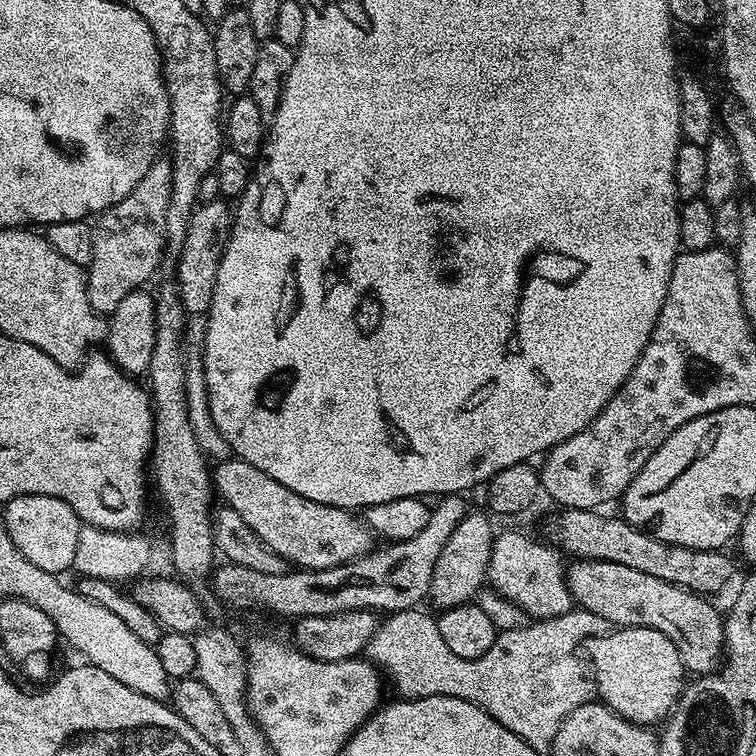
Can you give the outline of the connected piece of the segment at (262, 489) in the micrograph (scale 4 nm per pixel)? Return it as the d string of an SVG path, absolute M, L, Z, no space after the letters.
M228 458L225 464L217 468L215 465L214 488L227 507L242 514L242 522L258 534L267 548L297 569L322 571L350 563L373 551L374 533L359 515L346 508L302 498L302 494L294 494L294 490L282 486L282 482L274 482L270 474L262 474L258 466L250 466L250 462L245 460Z

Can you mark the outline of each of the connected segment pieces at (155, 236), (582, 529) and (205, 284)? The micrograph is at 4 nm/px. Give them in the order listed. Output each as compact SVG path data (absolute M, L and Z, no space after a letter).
M158 158L142 174L142 182L114 207L99 213L94 224L94 258L86 265L90 306L97 314L111 314L114 306L144 284L161 267L166 238L166 210L172 193L172 161Z
M560 508L545 522L543 535L553 548L560 549L564 554L570 552L571 557L621 563L691 592L711 594L727 586L732 576L732 560L727 556L727 551L715 548L694 550L662 542L641 528L635 528L629 520L619 515L603 516L602 513L590 508Z
M205 199L192 213L190 226L186 226L186 242L182 242L180 257L176 260L176 292L180 295L180 301L188 316L208 313L210 310L210 302L214 298L214 282L218 278L218 266L222 262L222 254L232 232L233 209L227 208L223 199L215 199Z

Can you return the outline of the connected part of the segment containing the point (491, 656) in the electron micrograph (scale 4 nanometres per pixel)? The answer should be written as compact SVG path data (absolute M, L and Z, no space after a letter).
M483 591L478 603L496 628L501 631L496 637L494 646L486 650L478 658L458 658L453 654L450 646L438 634L438 626L435 619L416 620L416 612L409 610L393 612L387 618L381 619L376 625L376 639L374 649L374 663L390 683L396 687L395 695L405 700L417 700L427 696L449 696L450 698L462 698L490 714L506 730L518 734L522 742L526 742L538 754L551 753L554 734L562 726L564 719L578 706L591 704L597 699L596 678L592 675L592 666L587 659L584 660L576 651L580 643L591 641L597 636L605 636L614 631L612 623L600 618L597 614L583 610L567 612L565 616L555 616L549 620L536 620L525 622L526 618L520 608L514 607L508 600L497 595L495 591Z

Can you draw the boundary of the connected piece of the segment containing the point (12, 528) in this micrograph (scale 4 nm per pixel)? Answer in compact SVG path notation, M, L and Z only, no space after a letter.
M30 494L29 496L15 496L3 505L2 522L10 534L10 542L34 562L41 570L64 574L69 571L74 562L74 554L78 550L78 534L82 522L62 498L50 498L42 494Z

